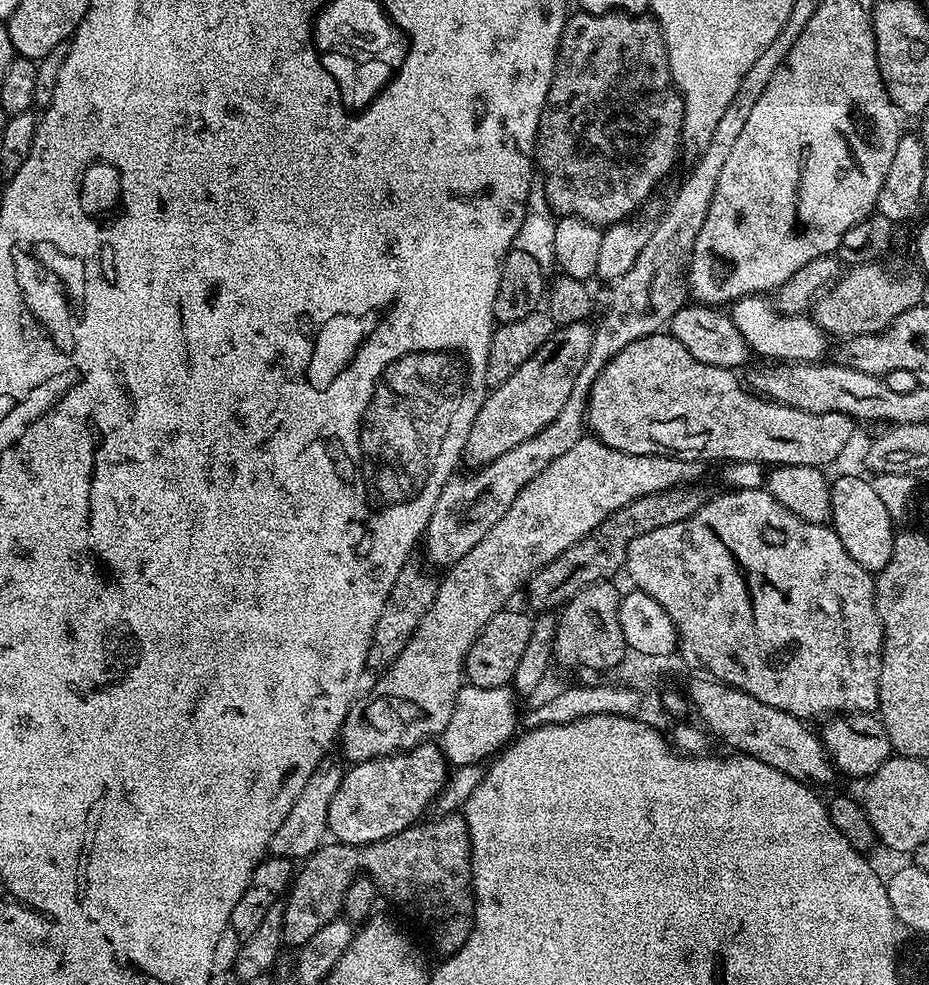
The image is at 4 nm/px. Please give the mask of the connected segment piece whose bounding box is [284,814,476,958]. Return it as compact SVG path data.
M440 814L437 820L425 819L423 822L411 824L406 830L402 830L393 836L387 836L373 844L362 844L357 847L354 844L341 844L339 842L325 843L317 852L312 853L303 861L304 868L295 873L290 885L290 891L284 904L284 943L285 945L299 946L304 944L322 926L326 926L332 920L341 915L344 906L344 895L352 881L361 873L367 874L376 884L377 889L388 900L393 900L400 908L405 908L422 927L428 931L432 944L441 953L441 957L447 958L470 938L472 933L472 918L476 914L476 898L472 894L472 843L470 842L470 830L463 815Z

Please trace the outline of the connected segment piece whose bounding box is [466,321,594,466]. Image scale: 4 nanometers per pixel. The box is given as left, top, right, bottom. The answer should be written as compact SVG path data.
M576 321L573 324L561 324L552 336L533 354L502 382L488 393L478 410L478 418L474 418L474 426L470 426L468 435L467 459L473 460L473 465L483 466L494 462L494 458L502 458L506 450L514 450L514 446L522 446L534 434L546 430L554 418L558 418L562 406L570 399L570 390L574 390L574 381L578 374L582 374L582 366L586 366L586 358L590 355L590 346L594 346L594 328L591 323Z

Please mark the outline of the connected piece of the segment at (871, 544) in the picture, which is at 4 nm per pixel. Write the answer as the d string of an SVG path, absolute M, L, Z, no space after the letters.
M840 476L831 481L832 493L830 506L832 519L830 526L842 538L842 546L846 546L846 554L858 562L868 572L873 574L884 569L890 562L892 553L892 538L894 535L894 517L886 510L882 498L878 498L871 479L863 480L860 476Z

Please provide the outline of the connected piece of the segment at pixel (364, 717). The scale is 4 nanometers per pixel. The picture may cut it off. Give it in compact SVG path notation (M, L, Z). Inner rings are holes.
M585 434L581 440L574 442L572 449L566 450L566 454L561 454L559 458L554 458L554 462L550 462L550 466L546 466L546 470L542 470L542 474L535 476L520 491L518 498L514 498L510 510L506 510L506 514L502 514L502 518L496 523L494 530L490 530L490 534L486 534L486 538L482 538L482 542L478 542L478 546L474 546L474 550L470 550L470 554L466 554L457 564L453 564L450 570L443 573L444 581L441 579L437 583L434 602L430 606L430 610L426 610L422 622L418 622L418 630L414 630L410 642L406 642L406 650L402 650L402 654L398 654L398 658L392 661L392 667L387 669L386 674L381 675L384 677L365 694L364 700L363 696L353 700L338 737L338 748L344 751L344 756L348 759L348 762L361 764L379 756L390 756L394 752L409 752L412 748L439 737L450 723L451 715L454 713L455 699L458 698L459 690L466 680L464 675L466 654L470 650L470 646L474 646L474 642L482 634L486 622L490 622L490 618L494 618L494 614L505 611L509 607L508 599L519 588L521 591L538 570L542 570L547 564L554 562L554 558L558 558L563 552L570 550L570 546L574 546L583 536L593 532L603 520L610 518L610 514L614 514L622 506L626 506L646 494L658 494L667 488L678 488L699 481L698 478L703 474L704 468L706 468L706 464L703 460L684 460L678 456L639 456L638 454L623 453L622 450L612 449L610 446L603 444L592 434Z

